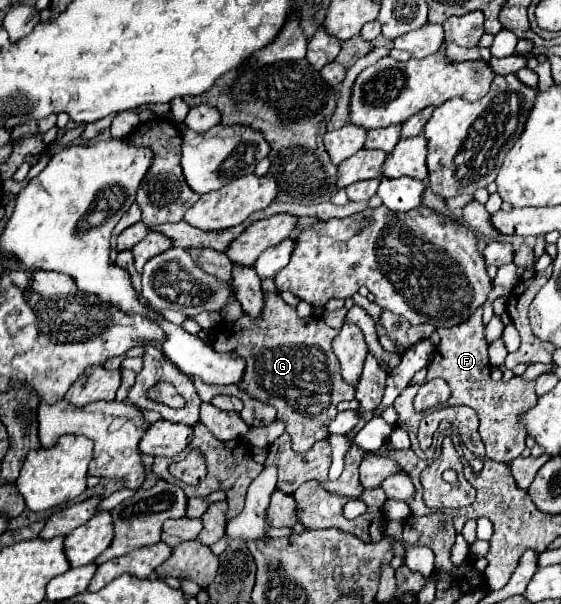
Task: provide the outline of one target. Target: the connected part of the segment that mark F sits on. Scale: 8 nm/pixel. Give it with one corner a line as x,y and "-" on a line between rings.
481,309
475,317
467,319
461,325
439,329
441,345
435,351
433,361
427,366
427,379
443,377
451,387
449,405
469,405
479,415
479,435
485,445
487,457
501,463
511,463
525,449
527,431
519,425
517,415
527,409
527,405
535,405
535,381
525,381
513,377
511,381
495,383
489,377
489,359
487,359
487,341
483,335
485,327
481,321

